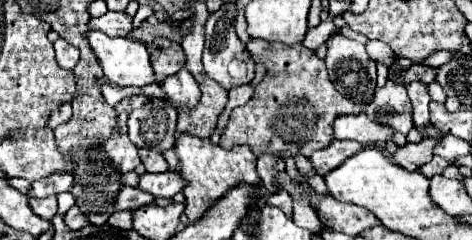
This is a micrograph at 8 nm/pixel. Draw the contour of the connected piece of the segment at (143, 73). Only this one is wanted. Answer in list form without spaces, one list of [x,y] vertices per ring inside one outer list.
[[[88,31],[86,39],[112,83],[132,87],[154,83],[154,71],[144,43],[126,37],[106,37],[102,31]]]

